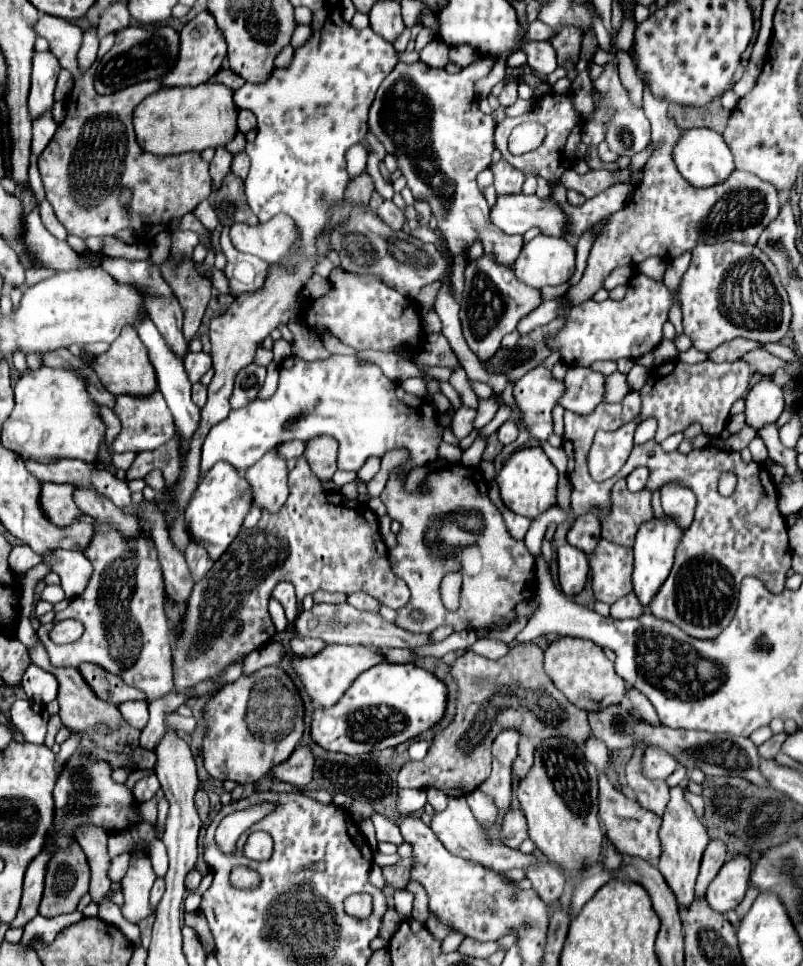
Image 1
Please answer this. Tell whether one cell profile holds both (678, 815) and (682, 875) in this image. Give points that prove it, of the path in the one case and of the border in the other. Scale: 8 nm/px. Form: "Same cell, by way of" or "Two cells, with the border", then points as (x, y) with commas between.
Same cell, by way of (685, 843)

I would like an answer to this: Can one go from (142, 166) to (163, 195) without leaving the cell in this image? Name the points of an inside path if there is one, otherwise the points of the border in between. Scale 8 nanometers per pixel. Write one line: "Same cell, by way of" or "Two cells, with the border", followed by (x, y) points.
Same cell, by way of (157, 176)

